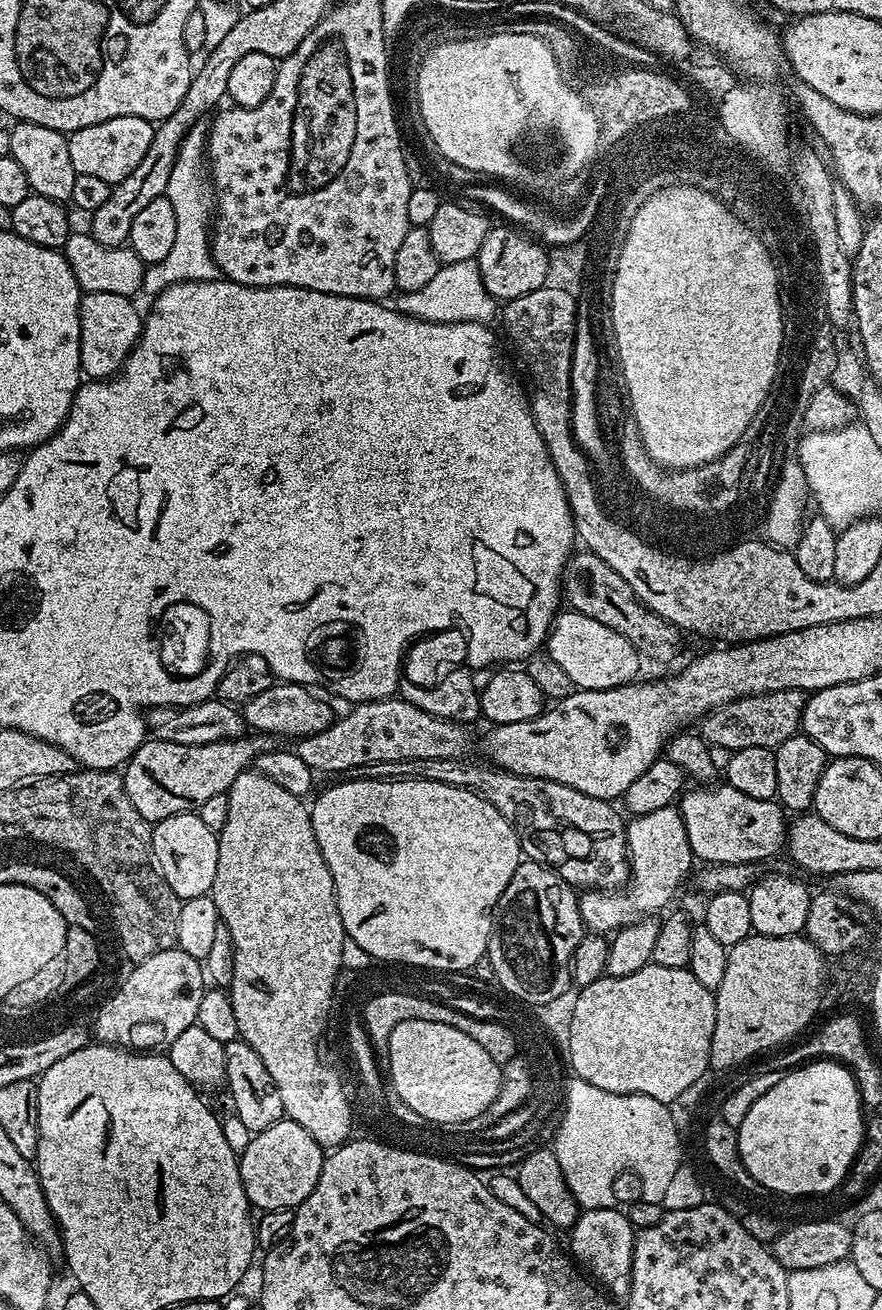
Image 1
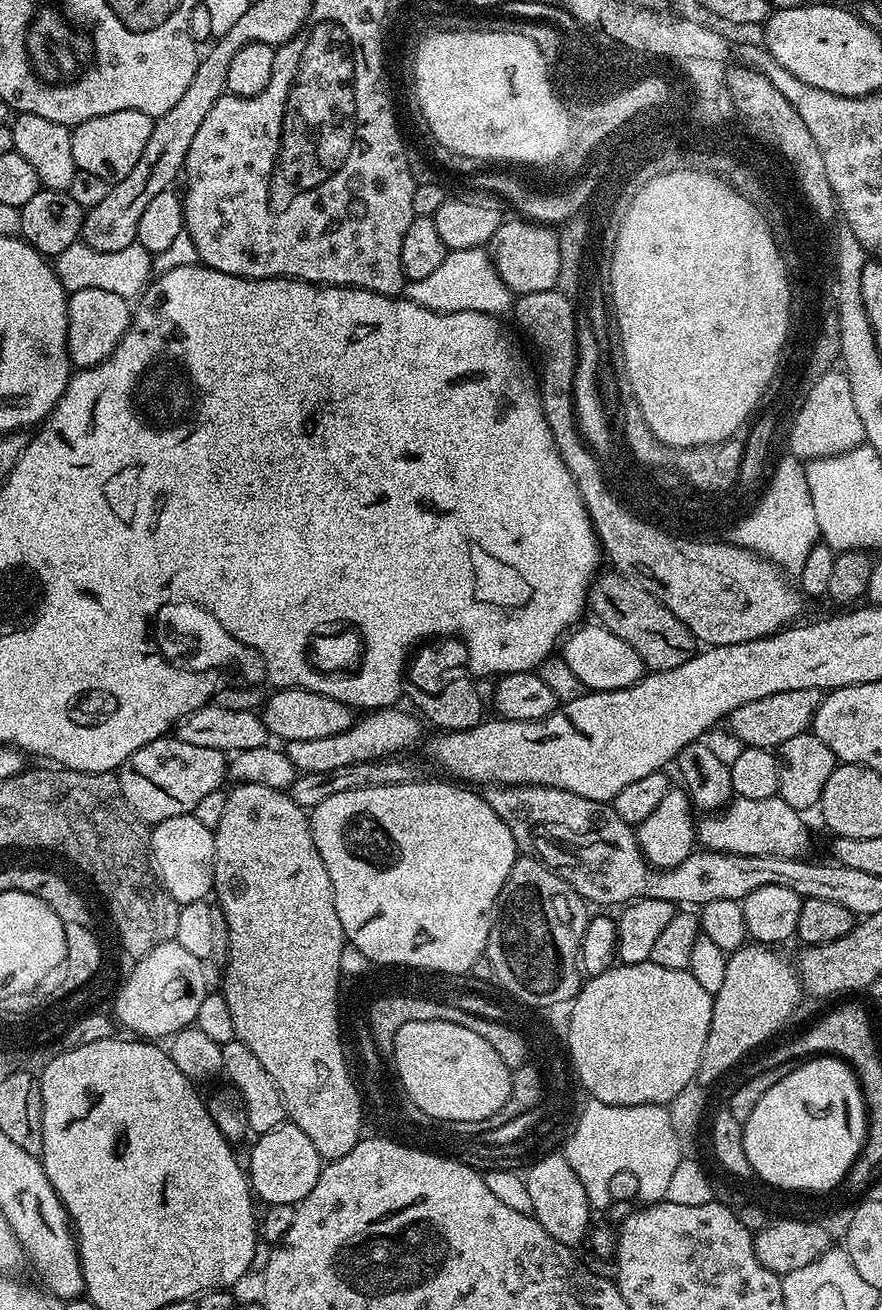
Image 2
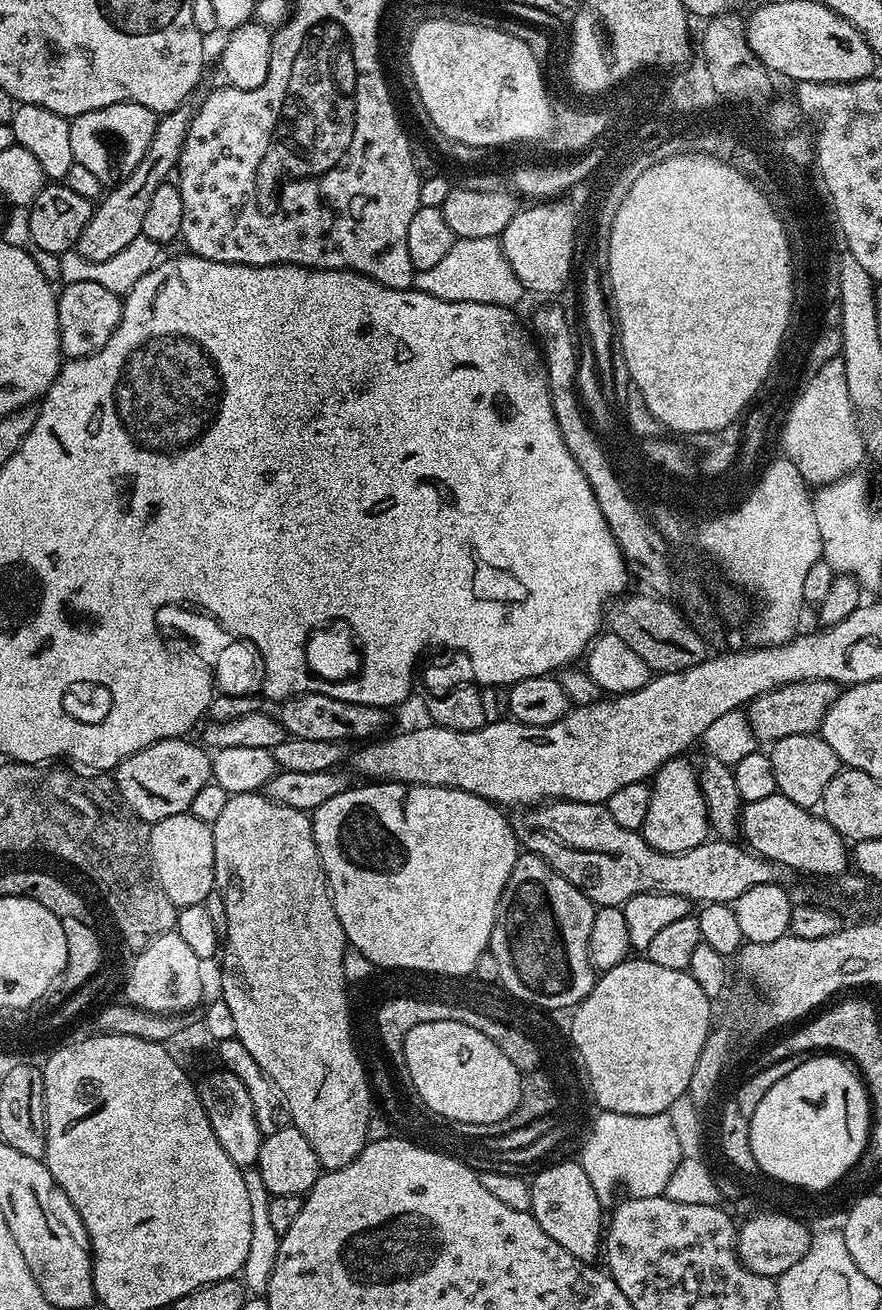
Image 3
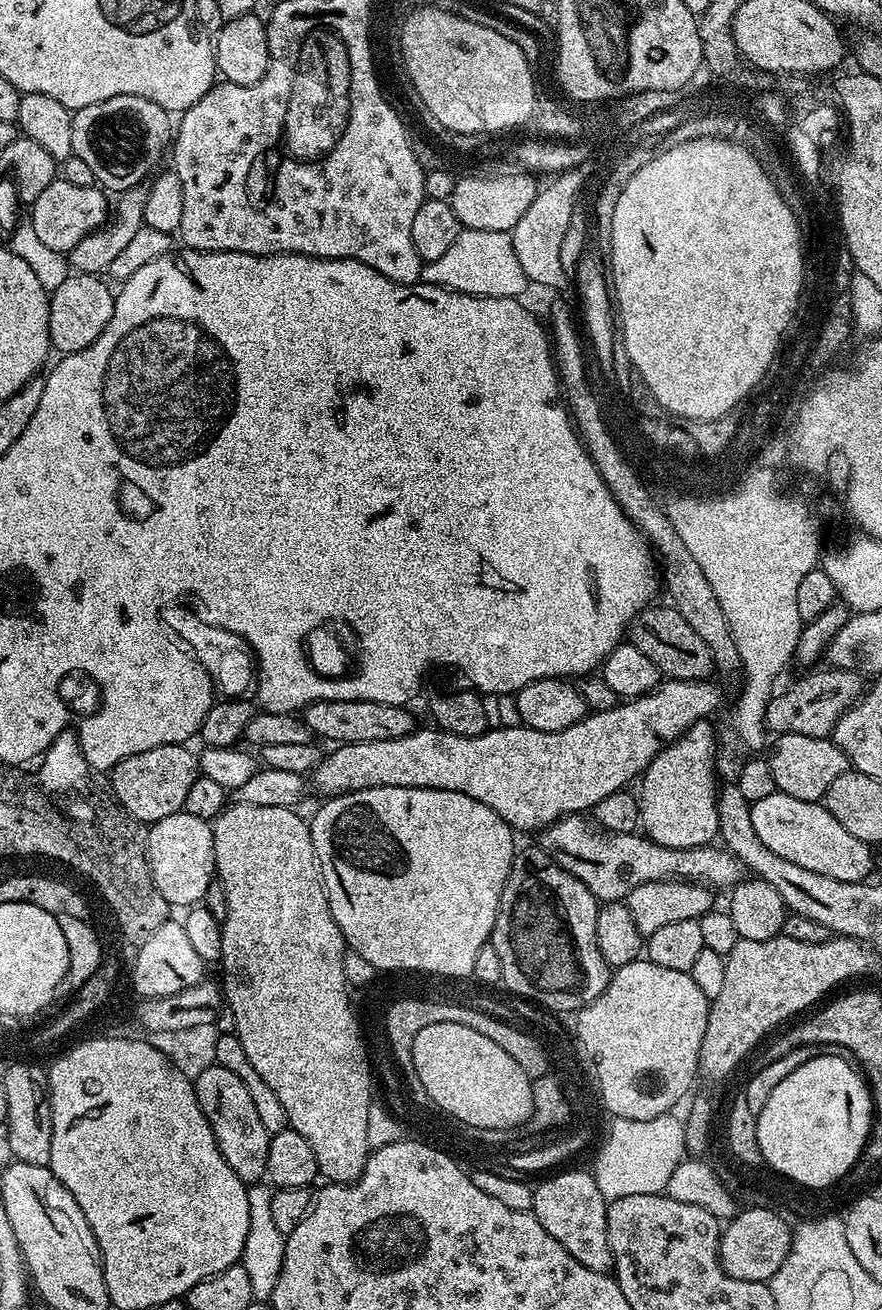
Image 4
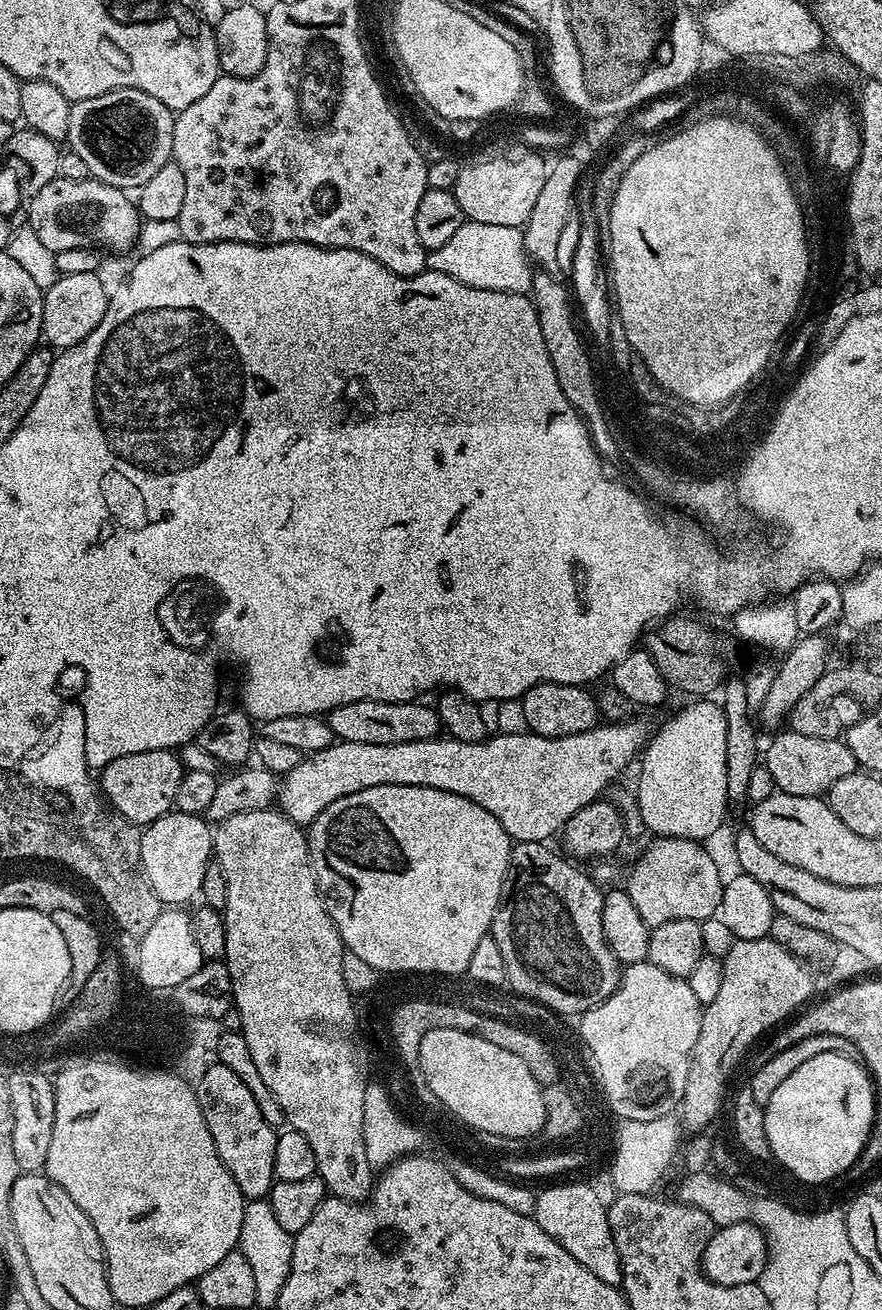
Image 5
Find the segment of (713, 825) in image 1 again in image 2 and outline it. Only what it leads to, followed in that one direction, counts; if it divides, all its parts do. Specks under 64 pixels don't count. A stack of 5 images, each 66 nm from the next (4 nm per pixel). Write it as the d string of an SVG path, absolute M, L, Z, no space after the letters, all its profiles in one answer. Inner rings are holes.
M779 795L771 796L770 798L742 798L736 796L732 803L727 808L723 809L719 814L708 814L703 817L696 825L696 838L701 849L710 852L733 852L734 854L762 854L763 856L794 856L797 858L803 857L804 852L808 848L808 828L804 825L805 817L801 813L796 812L790 806L786 806L786 802L780 799Z

